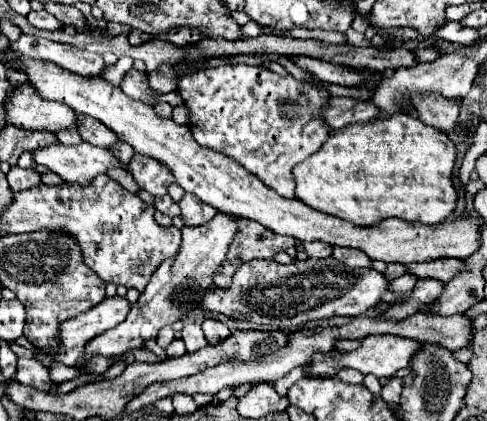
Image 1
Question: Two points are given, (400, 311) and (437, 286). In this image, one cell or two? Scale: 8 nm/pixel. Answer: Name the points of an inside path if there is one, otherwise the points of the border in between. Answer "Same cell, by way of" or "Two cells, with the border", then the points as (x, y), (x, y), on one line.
Same cell, by way of (416, 295)

